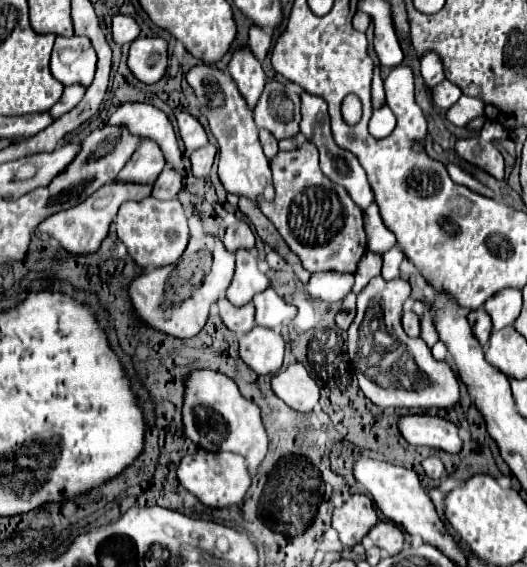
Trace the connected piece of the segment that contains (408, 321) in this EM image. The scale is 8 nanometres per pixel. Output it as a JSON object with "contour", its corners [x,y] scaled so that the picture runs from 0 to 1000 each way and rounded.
{"contour":[[[769,549],[769,552],[765,552],[765,580],[772,584],[776,594],[795,594],[795,591],[799,591],[795,556],[787,556],[784,549]]]}

